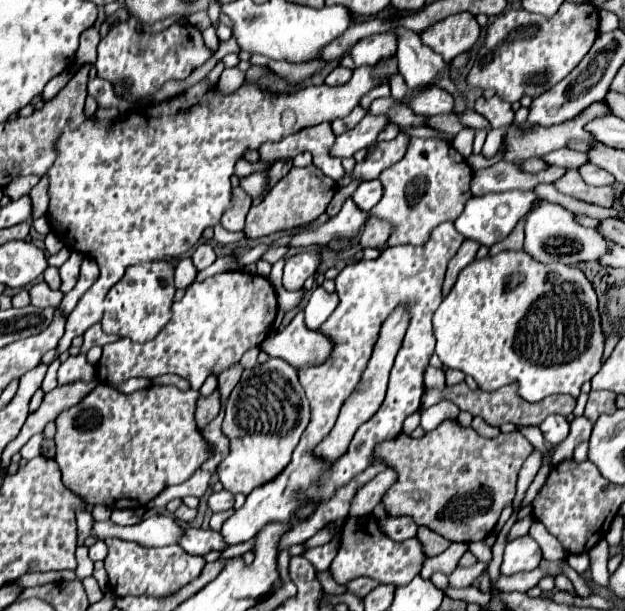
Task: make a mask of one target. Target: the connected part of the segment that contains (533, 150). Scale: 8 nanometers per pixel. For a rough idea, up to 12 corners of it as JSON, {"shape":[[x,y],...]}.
{"shape":[[592,103],[578,117],[556,127],[512,127],[504,159],[542,157],[566,147],[568,139],[592,139],[584,125],[608,115]]}

